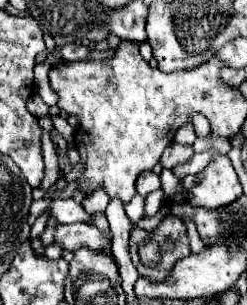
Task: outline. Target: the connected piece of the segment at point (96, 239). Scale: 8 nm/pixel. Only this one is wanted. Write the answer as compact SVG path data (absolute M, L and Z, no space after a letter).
M77 222L77 224L67 224L67 226L57 226L55 230L55 242L59 242L61 248L67 248L71 252L81 246L103 250L111 246L111 240L113 240L111 230L101 232L93 224Z

